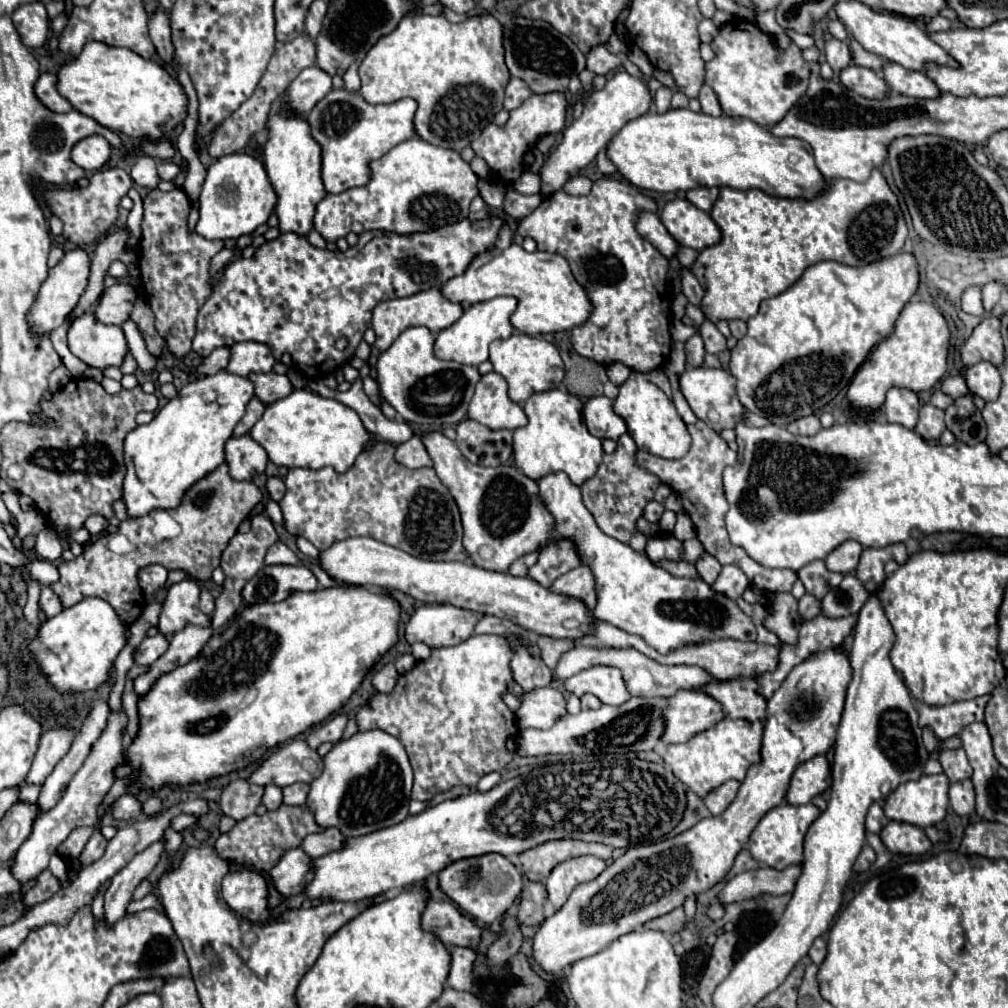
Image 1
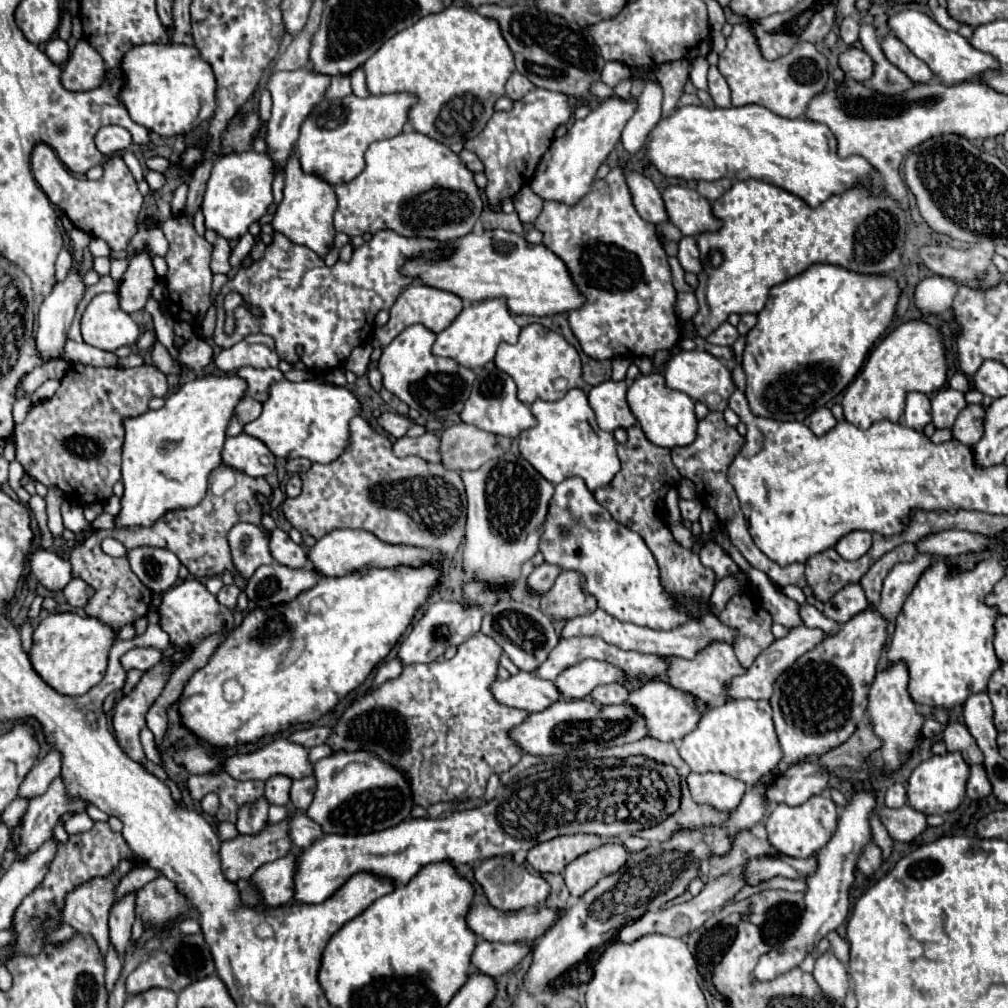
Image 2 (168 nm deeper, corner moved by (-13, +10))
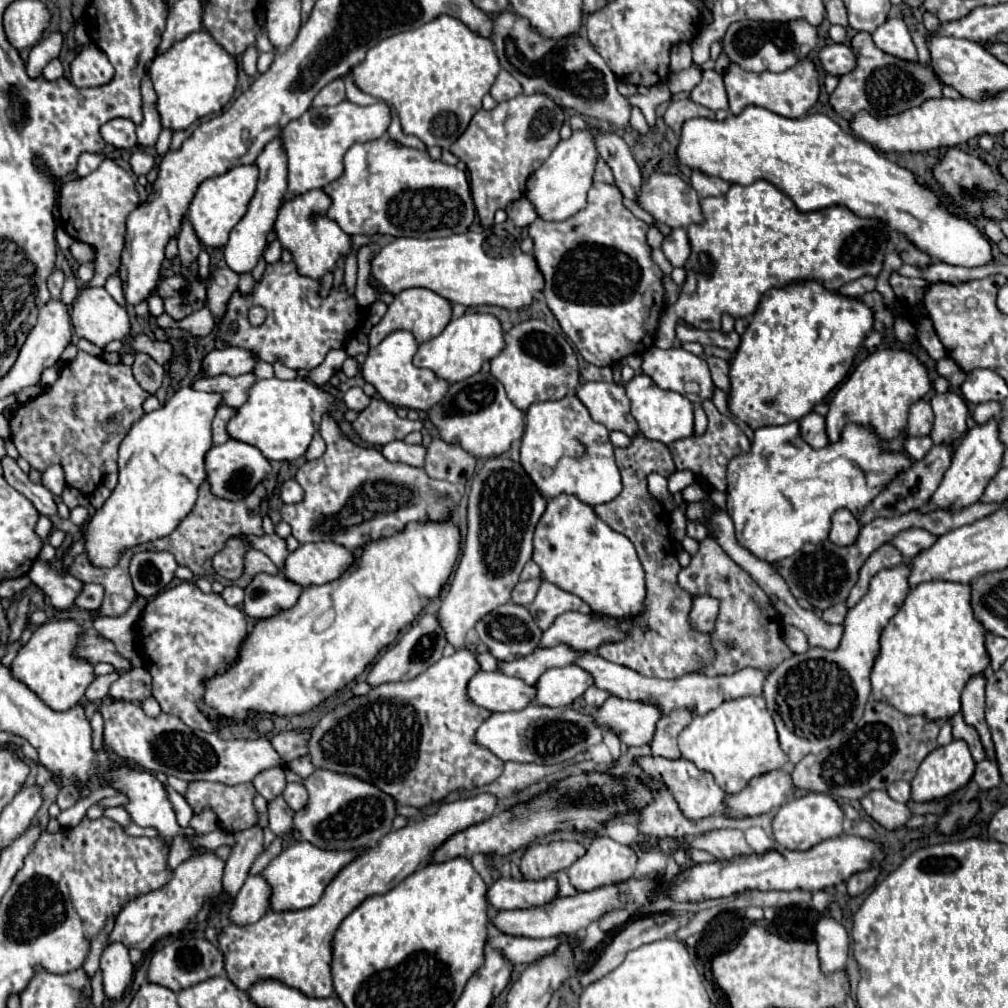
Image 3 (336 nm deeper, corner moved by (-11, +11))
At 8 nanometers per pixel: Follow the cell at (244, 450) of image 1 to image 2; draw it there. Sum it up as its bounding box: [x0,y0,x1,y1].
[222,433,274,477]

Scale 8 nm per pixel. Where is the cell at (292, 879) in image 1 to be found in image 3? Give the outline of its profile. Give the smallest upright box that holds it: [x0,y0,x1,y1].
[230,876,270,926]

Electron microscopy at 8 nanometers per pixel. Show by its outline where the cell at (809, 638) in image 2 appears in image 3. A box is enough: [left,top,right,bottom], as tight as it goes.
[574,652,766,714]

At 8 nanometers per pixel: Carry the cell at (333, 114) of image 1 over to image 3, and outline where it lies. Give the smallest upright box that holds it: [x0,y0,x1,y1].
[280,100,390,200]

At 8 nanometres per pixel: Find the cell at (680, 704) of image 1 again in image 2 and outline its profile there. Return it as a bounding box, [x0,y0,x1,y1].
[628,681,704,741]

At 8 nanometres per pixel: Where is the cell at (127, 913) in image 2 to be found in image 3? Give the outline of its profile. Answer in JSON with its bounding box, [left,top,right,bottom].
[100,942,134,1000]

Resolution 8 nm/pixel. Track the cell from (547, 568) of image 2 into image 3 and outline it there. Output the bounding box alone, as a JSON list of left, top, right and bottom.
[512,578,542,606]

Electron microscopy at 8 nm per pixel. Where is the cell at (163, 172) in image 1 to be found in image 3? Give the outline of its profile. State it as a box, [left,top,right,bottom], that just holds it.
[130,150,154,176]

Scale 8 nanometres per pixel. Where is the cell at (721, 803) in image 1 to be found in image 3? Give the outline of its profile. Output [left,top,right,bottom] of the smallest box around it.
[634,756,728,820]

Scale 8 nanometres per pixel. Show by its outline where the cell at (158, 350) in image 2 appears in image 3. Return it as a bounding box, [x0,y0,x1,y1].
[132,354,164,394]

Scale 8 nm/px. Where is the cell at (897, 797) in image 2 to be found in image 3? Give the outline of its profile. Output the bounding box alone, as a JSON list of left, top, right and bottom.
[888,780,910,802]

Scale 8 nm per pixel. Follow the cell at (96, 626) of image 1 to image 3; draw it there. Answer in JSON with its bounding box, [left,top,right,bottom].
[10,620,94,712]

